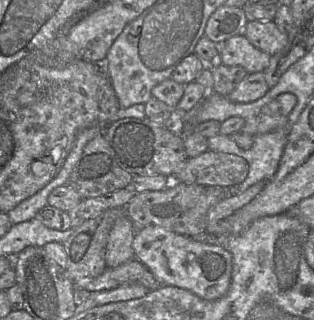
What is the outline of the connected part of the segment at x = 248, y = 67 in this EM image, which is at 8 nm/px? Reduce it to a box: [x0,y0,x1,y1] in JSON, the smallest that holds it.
[219,34,271,73]

